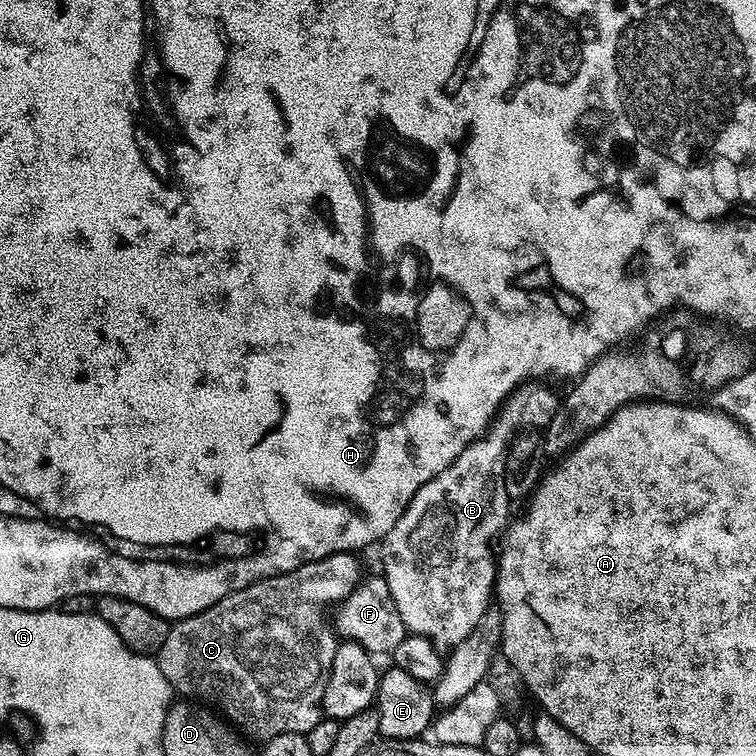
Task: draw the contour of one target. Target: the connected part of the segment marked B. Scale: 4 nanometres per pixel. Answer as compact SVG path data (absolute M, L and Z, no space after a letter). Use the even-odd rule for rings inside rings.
M524 382L509 393L484 432L468 444L442 474L430 478L430 482L420 487L398 522L394 522L384 539L379 541L380 560L384 563L382 575L390 586L390 598L394 598L394 606L398 606L405 629L424 636L435 648L450 650L458 646L458 642L478 626L478 618L482 618L493 599L497 557L492 539L496 535L497 539L510 523L510 501L504 485L504 455L513 435L520 431L525 421L532 426L546 426L560 408L561 397L536 383L540 382Z

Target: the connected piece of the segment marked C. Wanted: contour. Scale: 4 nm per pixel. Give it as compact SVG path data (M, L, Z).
M335 552L333 556L327 556L321 560L312 560L310 563L298 566L286 574L262 578L242 590L226 594L226 598L222 598L214 606L210 606L190 618L175 621L166 634L166 642L162 642L160 651L155 653L154 656L156 665L162 670L162 674L166 678L168 685L171 686L173 693L179 694L189 701L200 701L213 709L219 710L245 737L251 738L253 736L257 742L274 738L274 734L290 734L291 732L307 734L322 719L320 699L326 690L326 682L330 678L330 662L334 662L334 650L338 643L337 633L333 630L329 621L328 624L324 621L324 607L327 604L332 604L331 606L337 605L361 581L360 564L355 558L356 556L351 552Z

